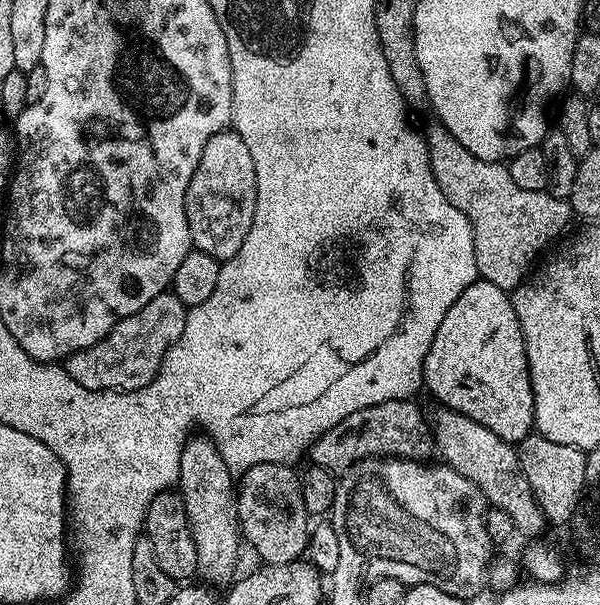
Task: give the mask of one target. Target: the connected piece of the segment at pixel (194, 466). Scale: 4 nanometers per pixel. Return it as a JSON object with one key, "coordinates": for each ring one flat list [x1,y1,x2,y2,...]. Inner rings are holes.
{"coordinates":[[204,433,194,434,181,452,179,494,185,503,190,533,198,550,196,574,214,588,228,588,238,574,243,536,237,516,237,489,234,472,227,469,227,461,223,461,212,439]]}

